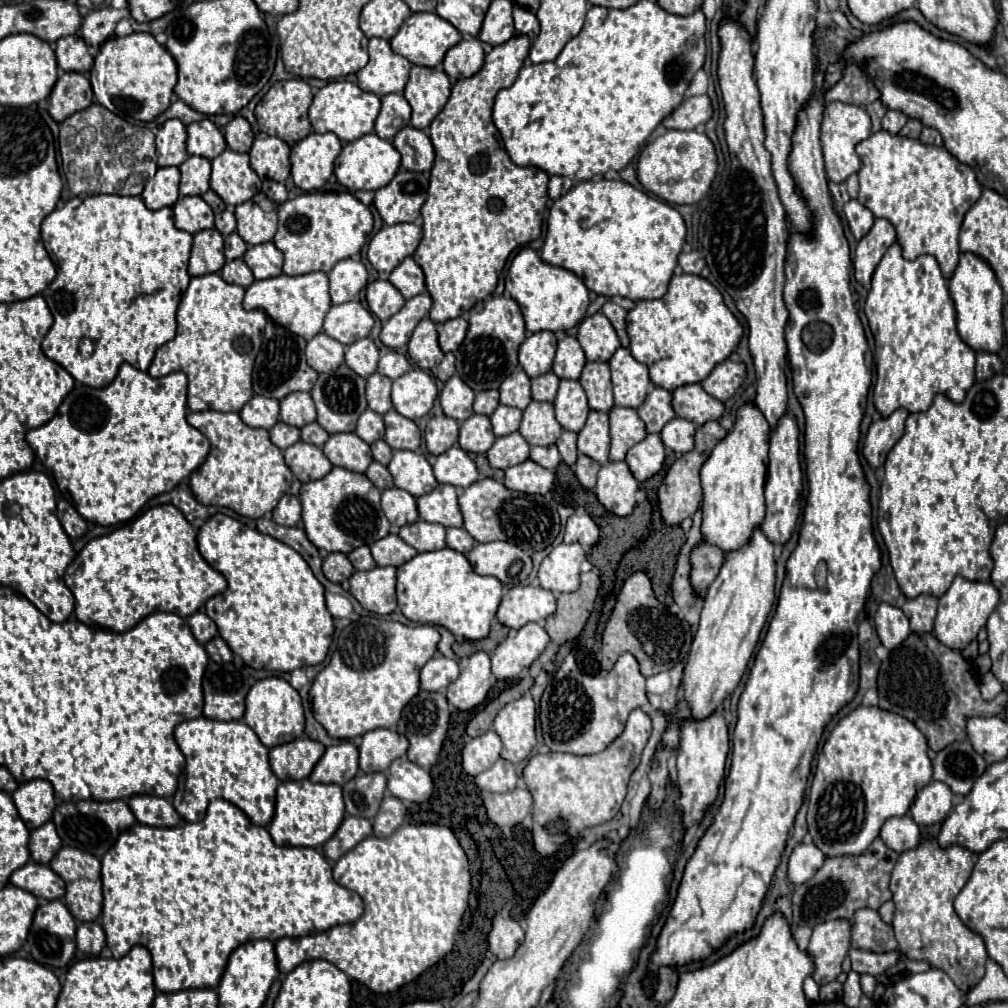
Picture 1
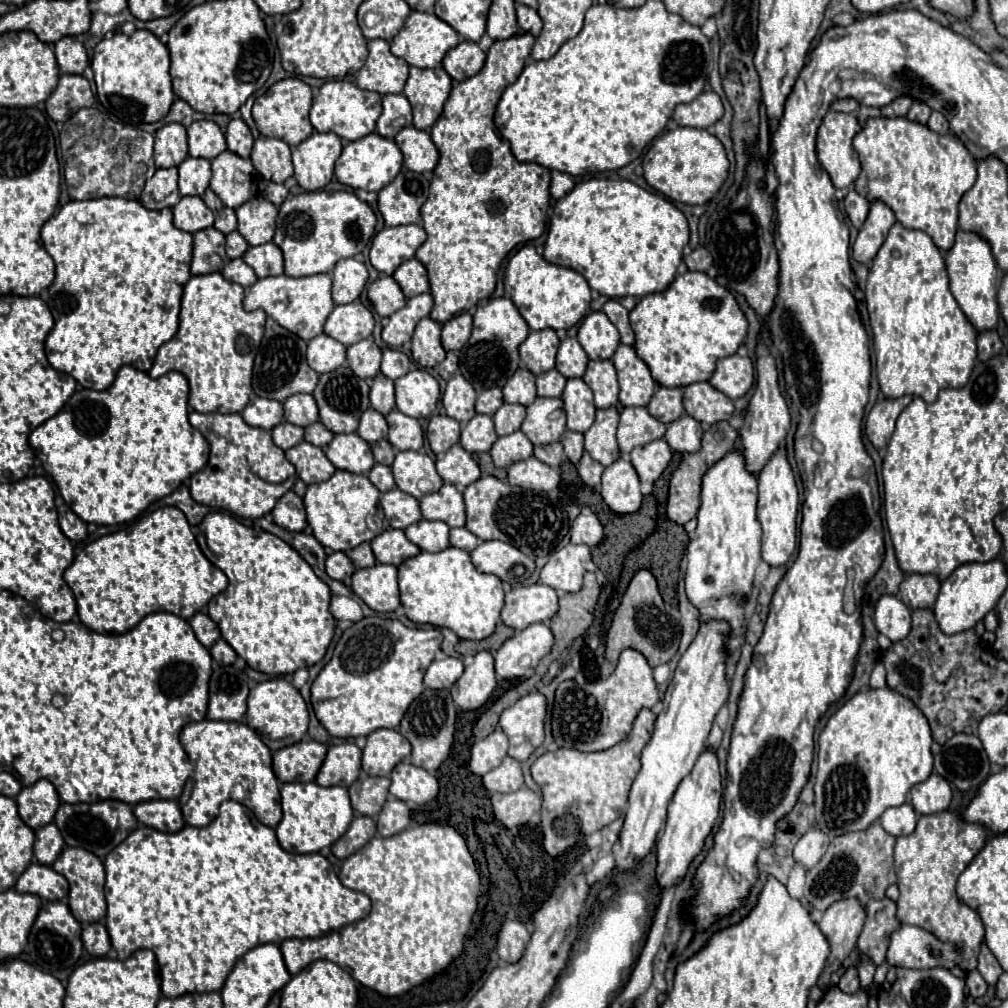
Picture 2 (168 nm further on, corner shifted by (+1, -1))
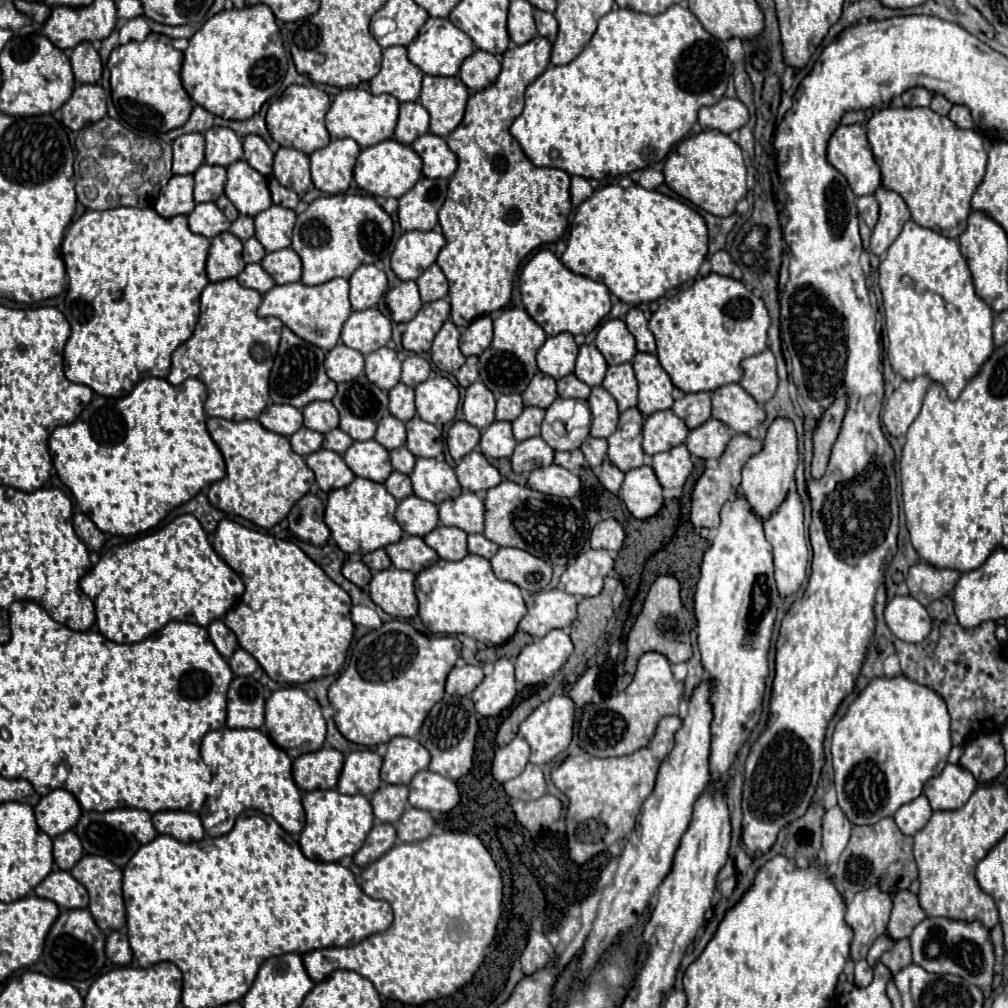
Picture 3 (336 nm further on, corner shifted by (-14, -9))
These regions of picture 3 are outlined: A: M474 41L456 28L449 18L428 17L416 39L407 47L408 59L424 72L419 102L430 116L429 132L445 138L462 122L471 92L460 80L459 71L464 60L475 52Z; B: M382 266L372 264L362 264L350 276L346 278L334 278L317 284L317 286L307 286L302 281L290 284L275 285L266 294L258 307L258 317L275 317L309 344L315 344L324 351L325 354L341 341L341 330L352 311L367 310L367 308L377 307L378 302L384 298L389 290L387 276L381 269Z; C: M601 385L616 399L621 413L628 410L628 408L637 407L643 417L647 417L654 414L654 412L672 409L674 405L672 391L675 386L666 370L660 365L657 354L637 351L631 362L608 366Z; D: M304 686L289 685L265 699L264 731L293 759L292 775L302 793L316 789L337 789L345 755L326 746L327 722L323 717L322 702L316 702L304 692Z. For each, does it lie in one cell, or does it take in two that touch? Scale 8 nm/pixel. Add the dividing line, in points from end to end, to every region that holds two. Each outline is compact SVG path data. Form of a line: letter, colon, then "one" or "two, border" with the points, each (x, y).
A: two, border (425, 75), (442, 75), (458, 75)
B: two, border (349, 279), (348, 299), (352, 310)
C: two, border (631, 362), (638, 384), (637, 406)
D: two, border (325, 746), (323, 745), (314, 751), (301, 753), (293, 759)

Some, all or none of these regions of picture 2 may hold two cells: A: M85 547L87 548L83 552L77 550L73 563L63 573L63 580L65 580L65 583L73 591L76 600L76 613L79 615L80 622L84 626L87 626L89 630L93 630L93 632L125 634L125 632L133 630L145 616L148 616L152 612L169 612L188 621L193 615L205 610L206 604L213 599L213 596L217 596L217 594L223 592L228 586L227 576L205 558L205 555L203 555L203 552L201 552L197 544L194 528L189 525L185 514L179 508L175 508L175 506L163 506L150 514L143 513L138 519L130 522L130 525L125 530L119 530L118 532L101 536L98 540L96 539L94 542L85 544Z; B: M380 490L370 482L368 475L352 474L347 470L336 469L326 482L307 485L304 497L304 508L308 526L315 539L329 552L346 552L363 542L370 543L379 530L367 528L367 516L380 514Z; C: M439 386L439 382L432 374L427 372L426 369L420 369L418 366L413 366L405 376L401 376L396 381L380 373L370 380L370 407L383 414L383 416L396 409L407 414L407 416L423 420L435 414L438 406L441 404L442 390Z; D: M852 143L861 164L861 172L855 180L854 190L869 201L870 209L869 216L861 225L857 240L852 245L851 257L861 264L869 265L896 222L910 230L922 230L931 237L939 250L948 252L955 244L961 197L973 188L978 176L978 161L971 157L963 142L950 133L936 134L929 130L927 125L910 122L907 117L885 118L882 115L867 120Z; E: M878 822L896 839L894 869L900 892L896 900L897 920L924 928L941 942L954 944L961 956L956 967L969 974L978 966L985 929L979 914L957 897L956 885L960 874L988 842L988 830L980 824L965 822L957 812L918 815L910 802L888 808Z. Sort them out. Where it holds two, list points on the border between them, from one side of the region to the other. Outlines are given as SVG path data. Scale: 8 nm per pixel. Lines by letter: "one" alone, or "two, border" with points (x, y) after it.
A: one
B: one
C: two, border (394, 381), (393, 395), (396, 408)
D: two, border (870, 203), (877, 199), (882, 201), (892, 211), (896, 221)
E: two, border (919, 815), (910, 833), (899, 835), (895, 838)

